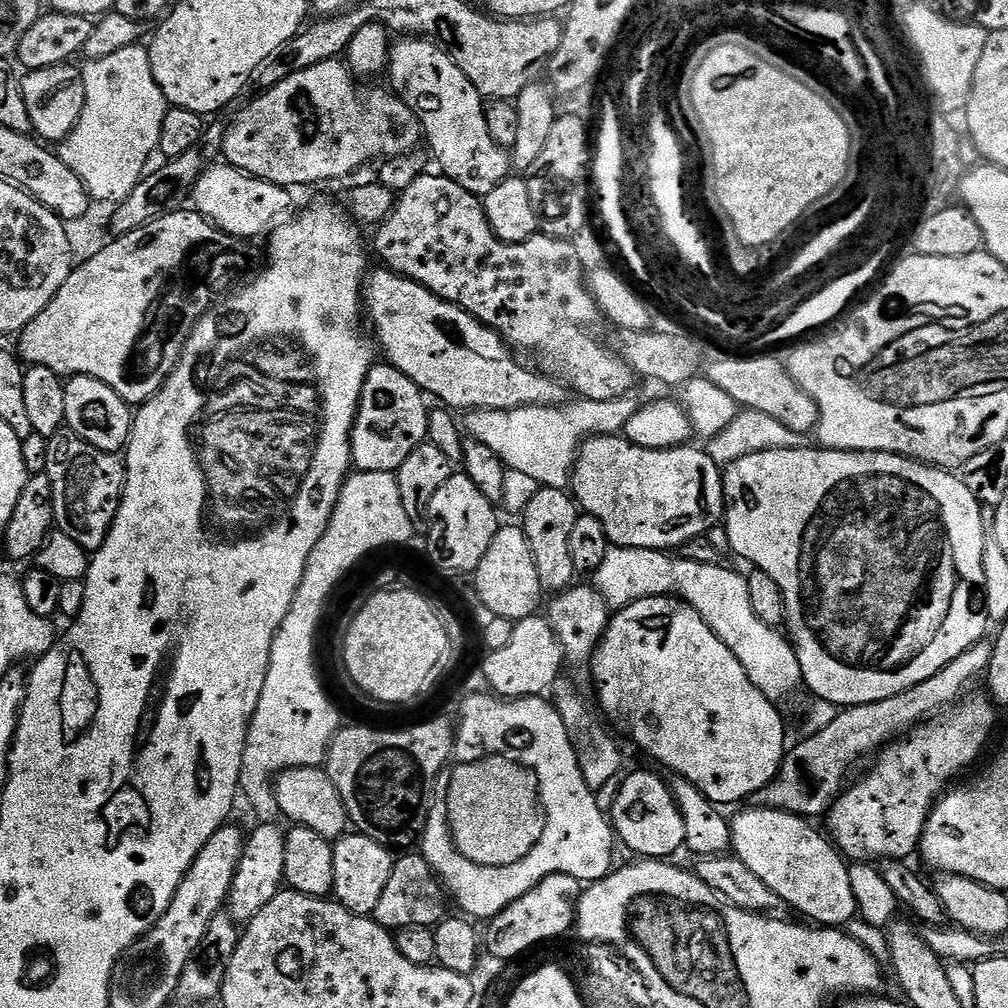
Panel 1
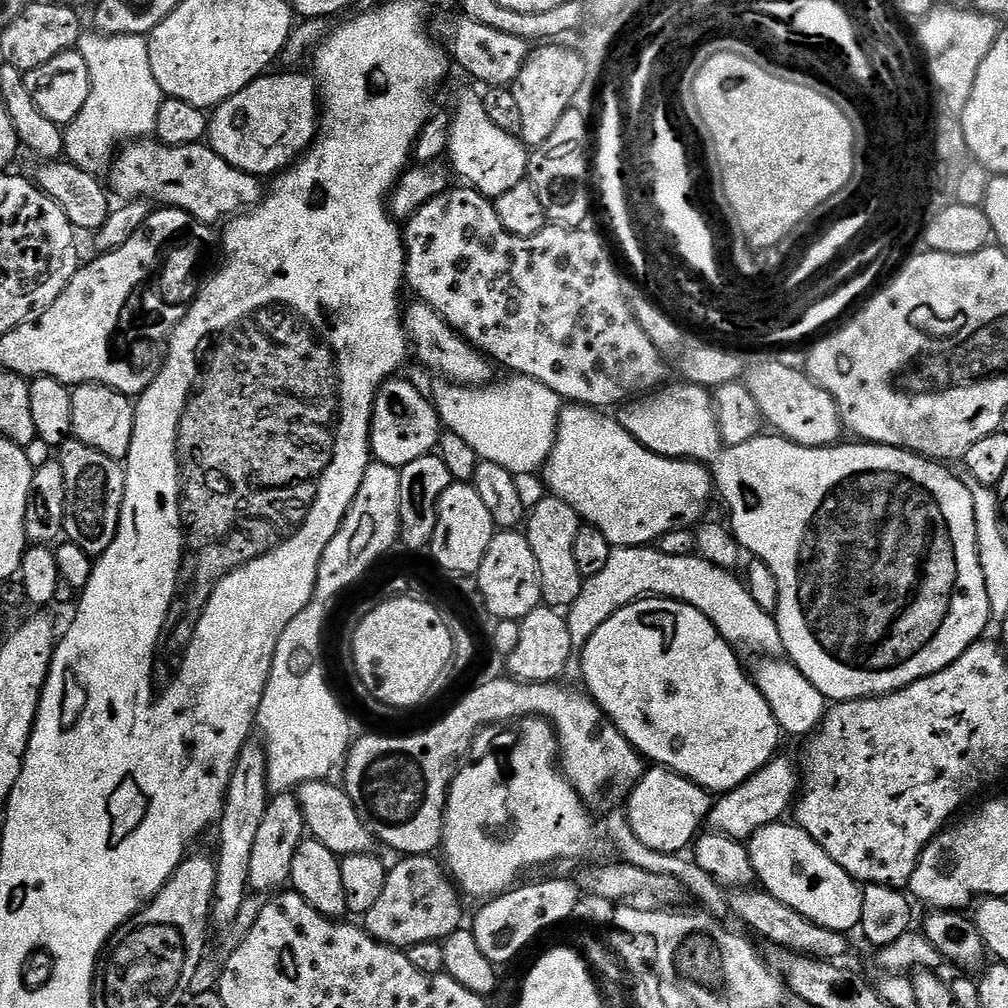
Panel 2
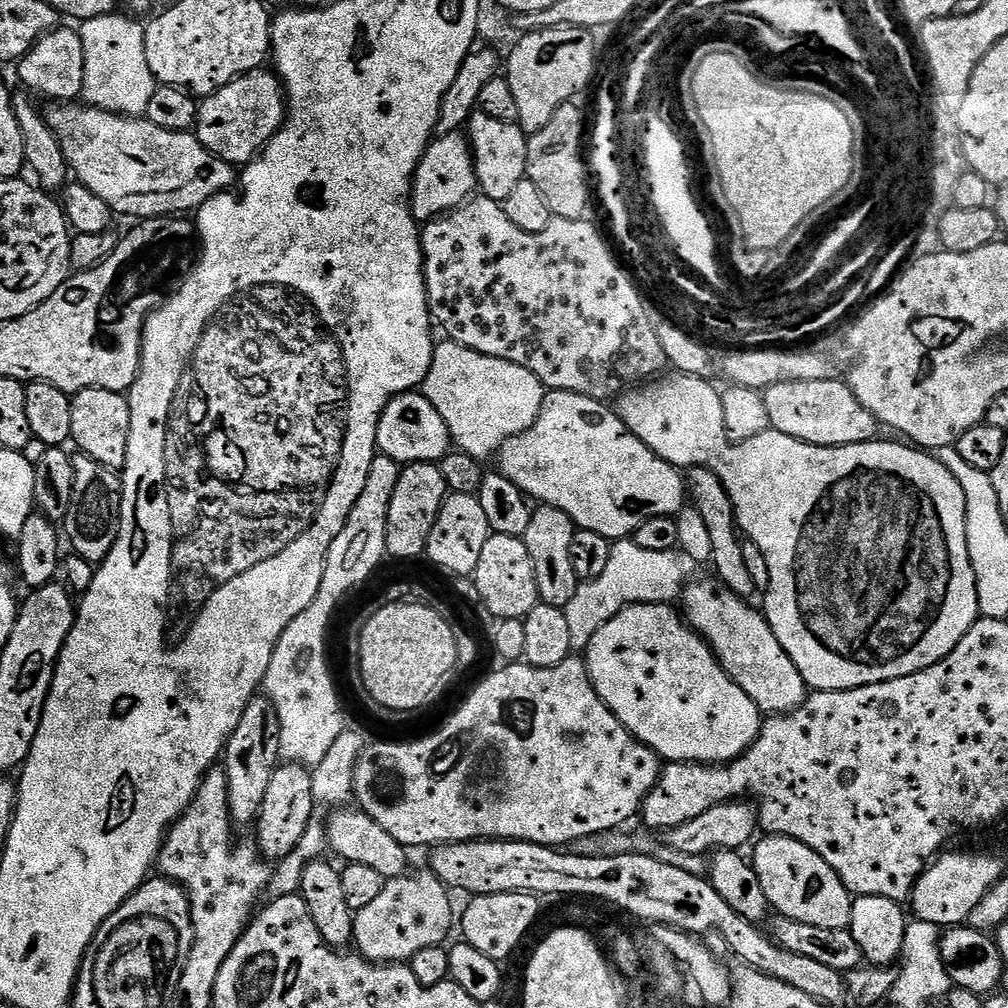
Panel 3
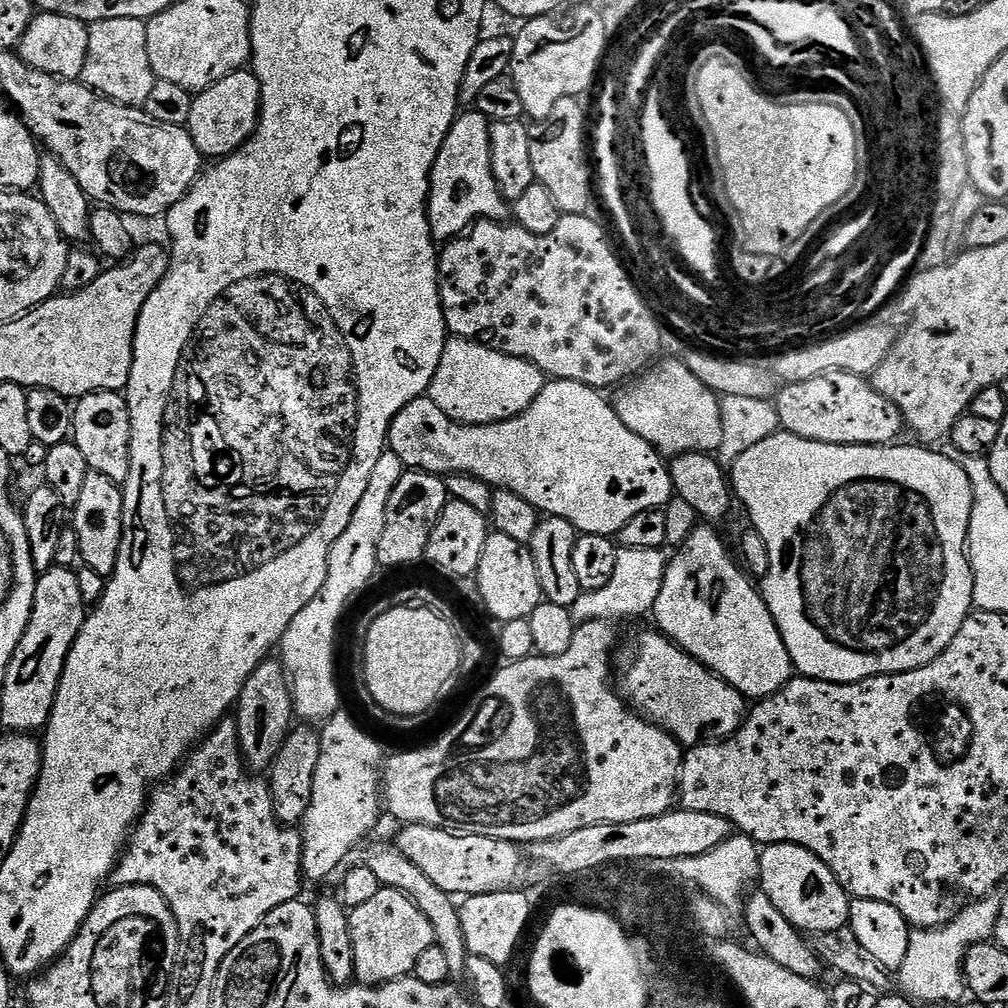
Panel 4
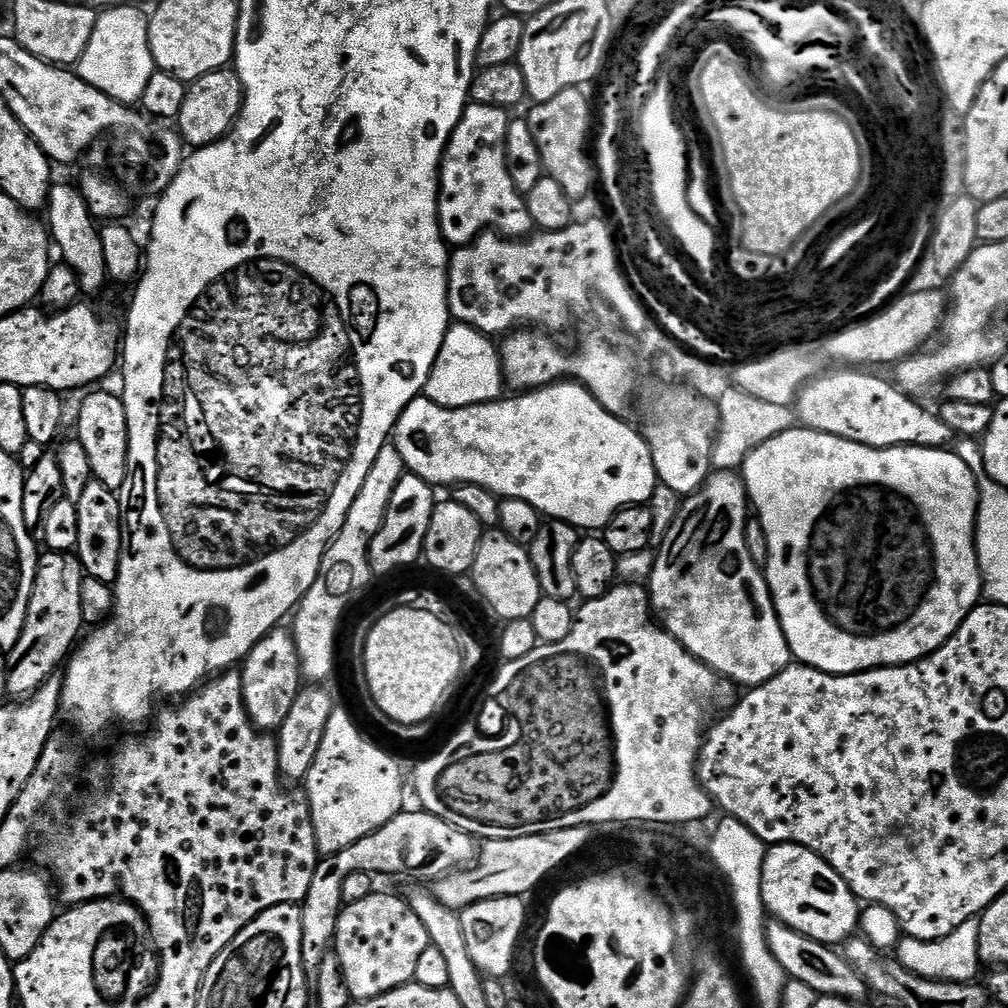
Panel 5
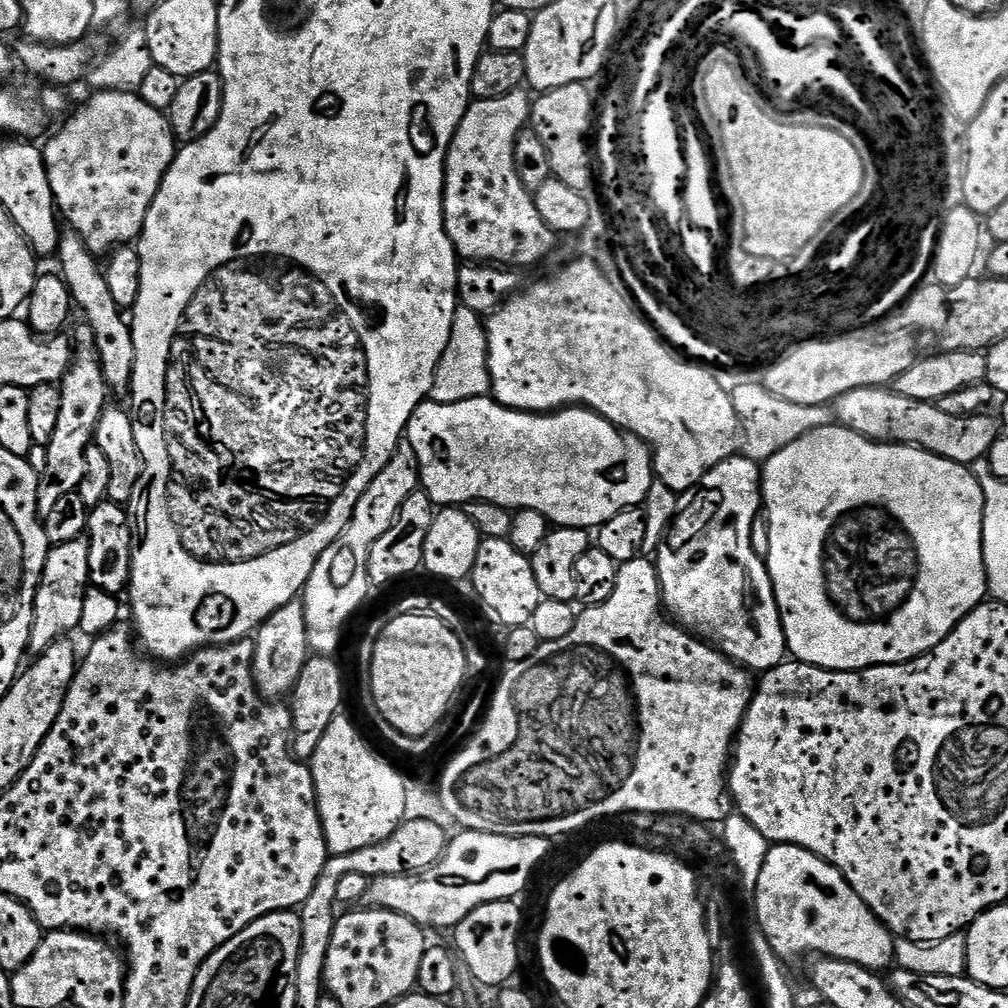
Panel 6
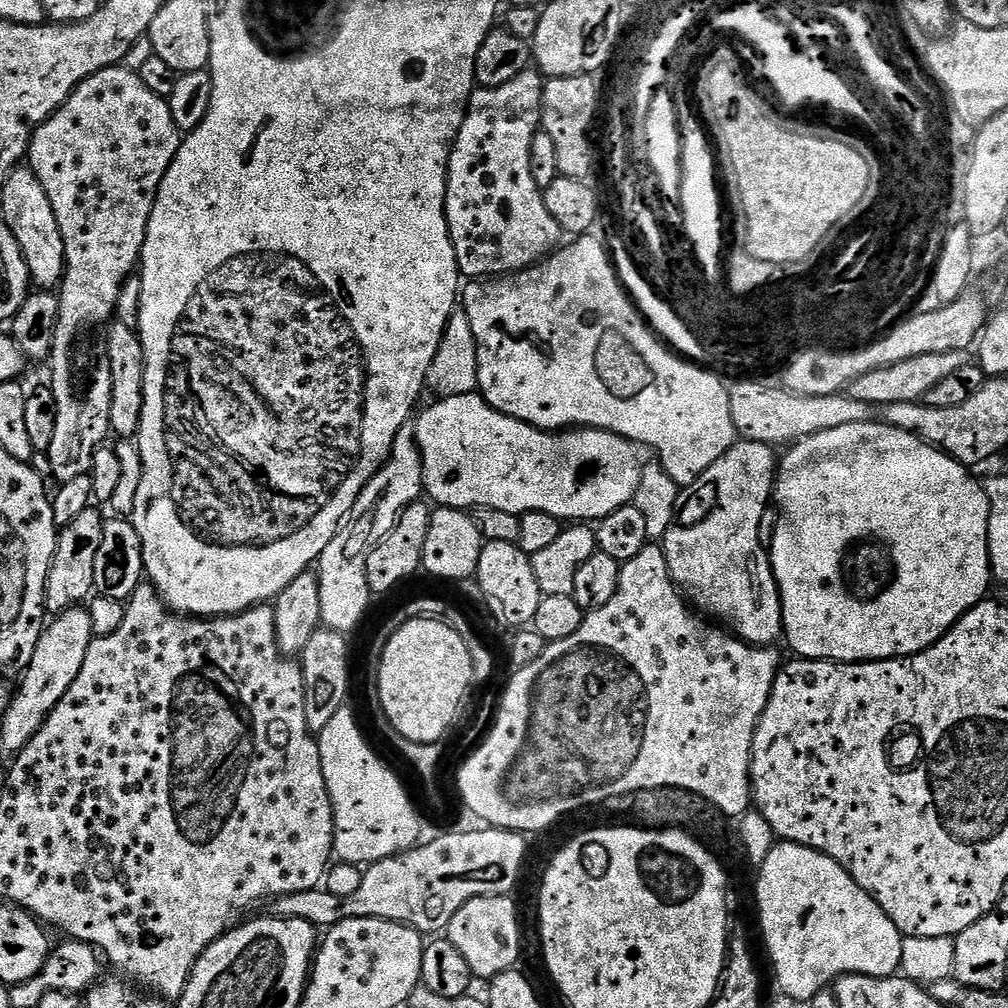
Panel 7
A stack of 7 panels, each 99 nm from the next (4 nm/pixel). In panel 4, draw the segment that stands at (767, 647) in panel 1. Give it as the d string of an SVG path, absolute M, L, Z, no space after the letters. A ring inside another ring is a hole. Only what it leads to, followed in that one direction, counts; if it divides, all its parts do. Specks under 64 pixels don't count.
M620 548L618 563L610 583L602 586L602 590L581 592L572 604L572 616L576 619L577 625L591 620L617 622L616 620L624 620L627 616L647 617L658 598L658 590L662 590L662 578L666 574L669 559L669 553L664 550Z

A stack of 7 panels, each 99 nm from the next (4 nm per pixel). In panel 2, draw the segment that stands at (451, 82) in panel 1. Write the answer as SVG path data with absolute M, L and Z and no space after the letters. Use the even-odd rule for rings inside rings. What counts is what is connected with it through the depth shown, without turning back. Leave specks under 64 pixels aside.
M478 91L464 92L456 100L456 109L450 112L450 138L446 153L447 163L451 171L461 176L467 187L482 193L495 202L502 194L506 194L518 182L528 178L528 157L530 149L519 136L506 134L506 130L494 126L486 114L484 97Z

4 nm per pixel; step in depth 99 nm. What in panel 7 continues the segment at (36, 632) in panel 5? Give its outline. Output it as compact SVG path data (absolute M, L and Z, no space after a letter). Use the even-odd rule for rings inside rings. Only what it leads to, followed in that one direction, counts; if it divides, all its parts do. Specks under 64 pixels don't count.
M89 506L86 510L82 510L82 514L78 514L78 518L67 521L59 529L56 553L48 571L48 581L44 591L46 608L49 613L59 614L67 608L77 607L93 595L94 558L98 558L98 546L102 546L104 522L105 517L99 516L95 512L95 507Z

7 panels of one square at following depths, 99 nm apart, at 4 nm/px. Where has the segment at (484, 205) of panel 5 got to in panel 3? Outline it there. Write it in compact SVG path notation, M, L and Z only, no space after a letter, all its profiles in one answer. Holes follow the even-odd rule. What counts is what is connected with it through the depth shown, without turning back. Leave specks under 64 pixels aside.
M459 131L436 136L429 143L412 176L412 216L418 222L428 222L449 212L455 212L460 205L473 199L477 188L476 167L467 135Z

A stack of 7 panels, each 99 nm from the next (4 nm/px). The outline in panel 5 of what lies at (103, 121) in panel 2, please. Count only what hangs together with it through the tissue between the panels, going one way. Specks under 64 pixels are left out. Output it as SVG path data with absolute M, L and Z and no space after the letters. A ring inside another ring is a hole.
M135 6L103 9L96 17L94 34L90 34L90 43L78 65L82 82L94 86L94 90L102 90L102 94L119 104L139 105L146 85L158 71L150 50L148 21L149 17L143 16Z

